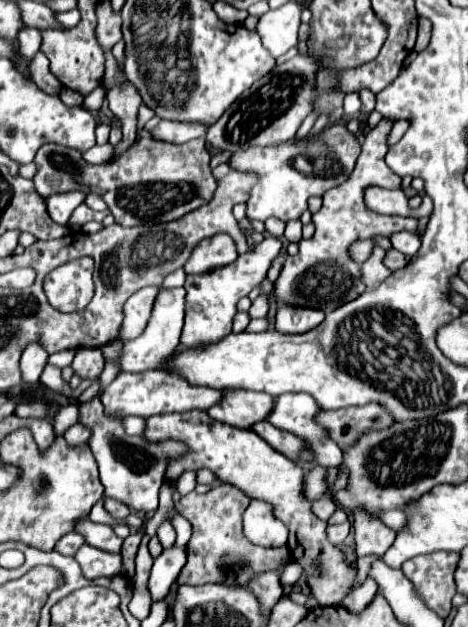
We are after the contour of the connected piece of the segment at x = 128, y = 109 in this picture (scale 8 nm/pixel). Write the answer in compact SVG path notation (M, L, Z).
M126 80L118 86L114 86L108 94L106 94L108 102L110 102L110 110L114 112L114 116L122 122L122 142L116 144L114 152L118 154L118 150L126 150L126 146L130 146L130 142L134 142L136 138L136 126L138 126L138 108L142 104L142 96L138 94L138 90Z

